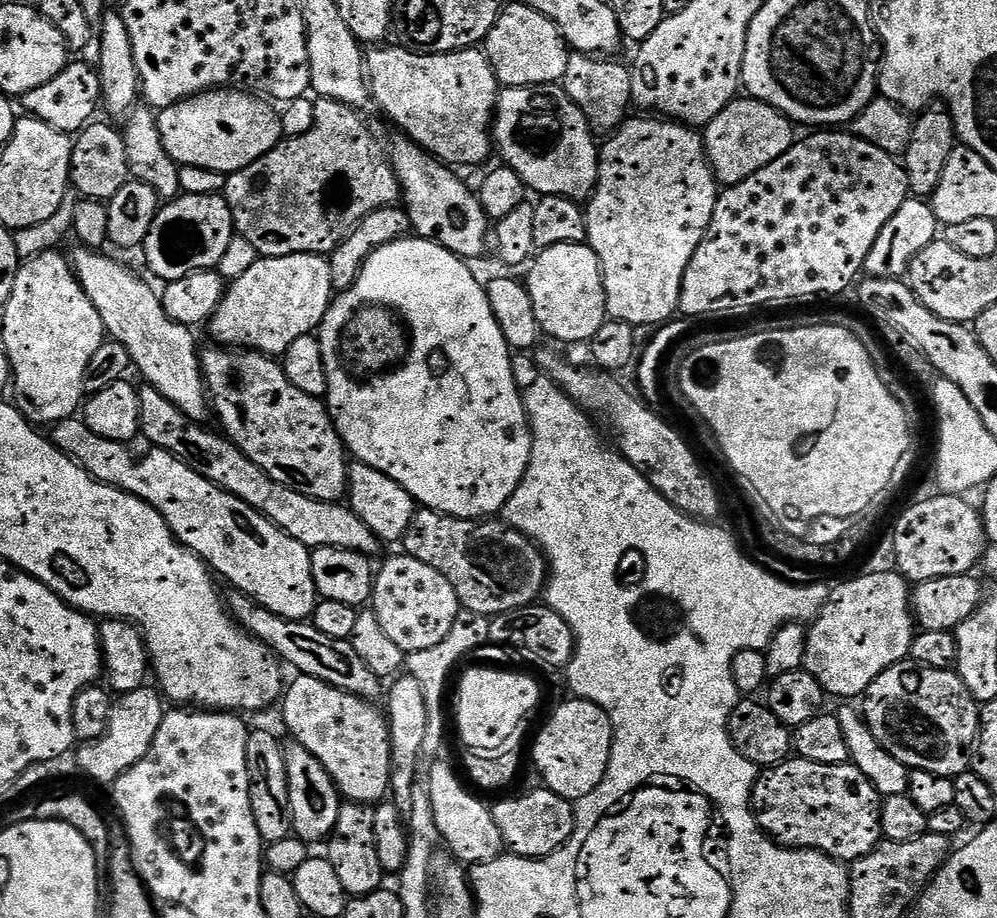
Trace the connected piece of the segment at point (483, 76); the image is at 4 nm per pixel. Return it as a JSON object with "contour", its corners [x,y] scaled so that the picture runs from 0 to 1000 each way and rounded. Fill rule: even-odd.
{"contour":[[[377,50],[368,58],[367,77],[369,80],[369,89],[371,93],[371,105],[399,138],[402,139],[404,147],[408,151],[414,153],[416,157],[420,157],[427,166],[432,166],[439,174],[445,175],[450,181],[458,181],[457,179],[481,179],[488,172],[492,166],[495,166],[495,127],[497,124],[497,110],[502,108],[504,93],[497,86],[497,77],[493,74],[493,69],[489,66],[488,61],[480,51],[465,52],[462,57],[444,57],[443,59],[435,59],[434,57],[422,57],[414,54],[412,51],[405,52],[381,52],[385,50]]]}

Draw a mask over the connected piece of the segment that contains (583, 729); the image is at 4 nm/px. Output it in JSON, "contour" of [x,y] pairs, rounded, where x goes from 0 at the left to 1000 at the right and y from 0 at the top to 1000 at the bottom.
{"contour":[[[570,760],[567,767],[562,767],[558,771],[558,777],[550,784],[550,790],[538,802],[538,812],[534,815],[534,828],[538,831],[538,837],[542,840],[545,857],[552,859],[556,865],[572,873],[579,873],[604,847],[610,838],[612,821],[614,820],[614,788],[610,778],[603,773],[596,765],[581,760]]]}

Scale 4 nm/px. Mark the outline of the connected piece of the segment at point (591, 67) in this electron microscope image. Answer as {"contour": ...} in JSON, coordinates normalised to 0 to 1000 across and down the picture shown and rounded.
{"contour":[[[574,57],[568,68],[564,95],[576,115],[584,120],[595,145],[602,150],[613,148],[631,125],[630,118],[635,117],[633,73],[629,69],[621,70],[618,63],[599,63],[589,57]]]}

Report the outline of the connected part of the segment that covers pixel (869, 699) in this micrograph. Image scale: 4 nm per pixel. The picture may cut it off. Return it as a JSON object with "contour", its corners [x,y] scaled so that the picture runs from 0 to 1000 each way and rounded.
{"contour":[[[914,718],[890,728],[877,743],[873,743],[870,754],[865,759],[865,779],[871,794],[885,808],[885,813],[901,830],[913,839],[929,839],[933,843],[960,846],[972,840],[979,807],[983,805],[984,768],[969,752],[969,743],[957,730],[937,730],[928,723],[921,723]]]}

